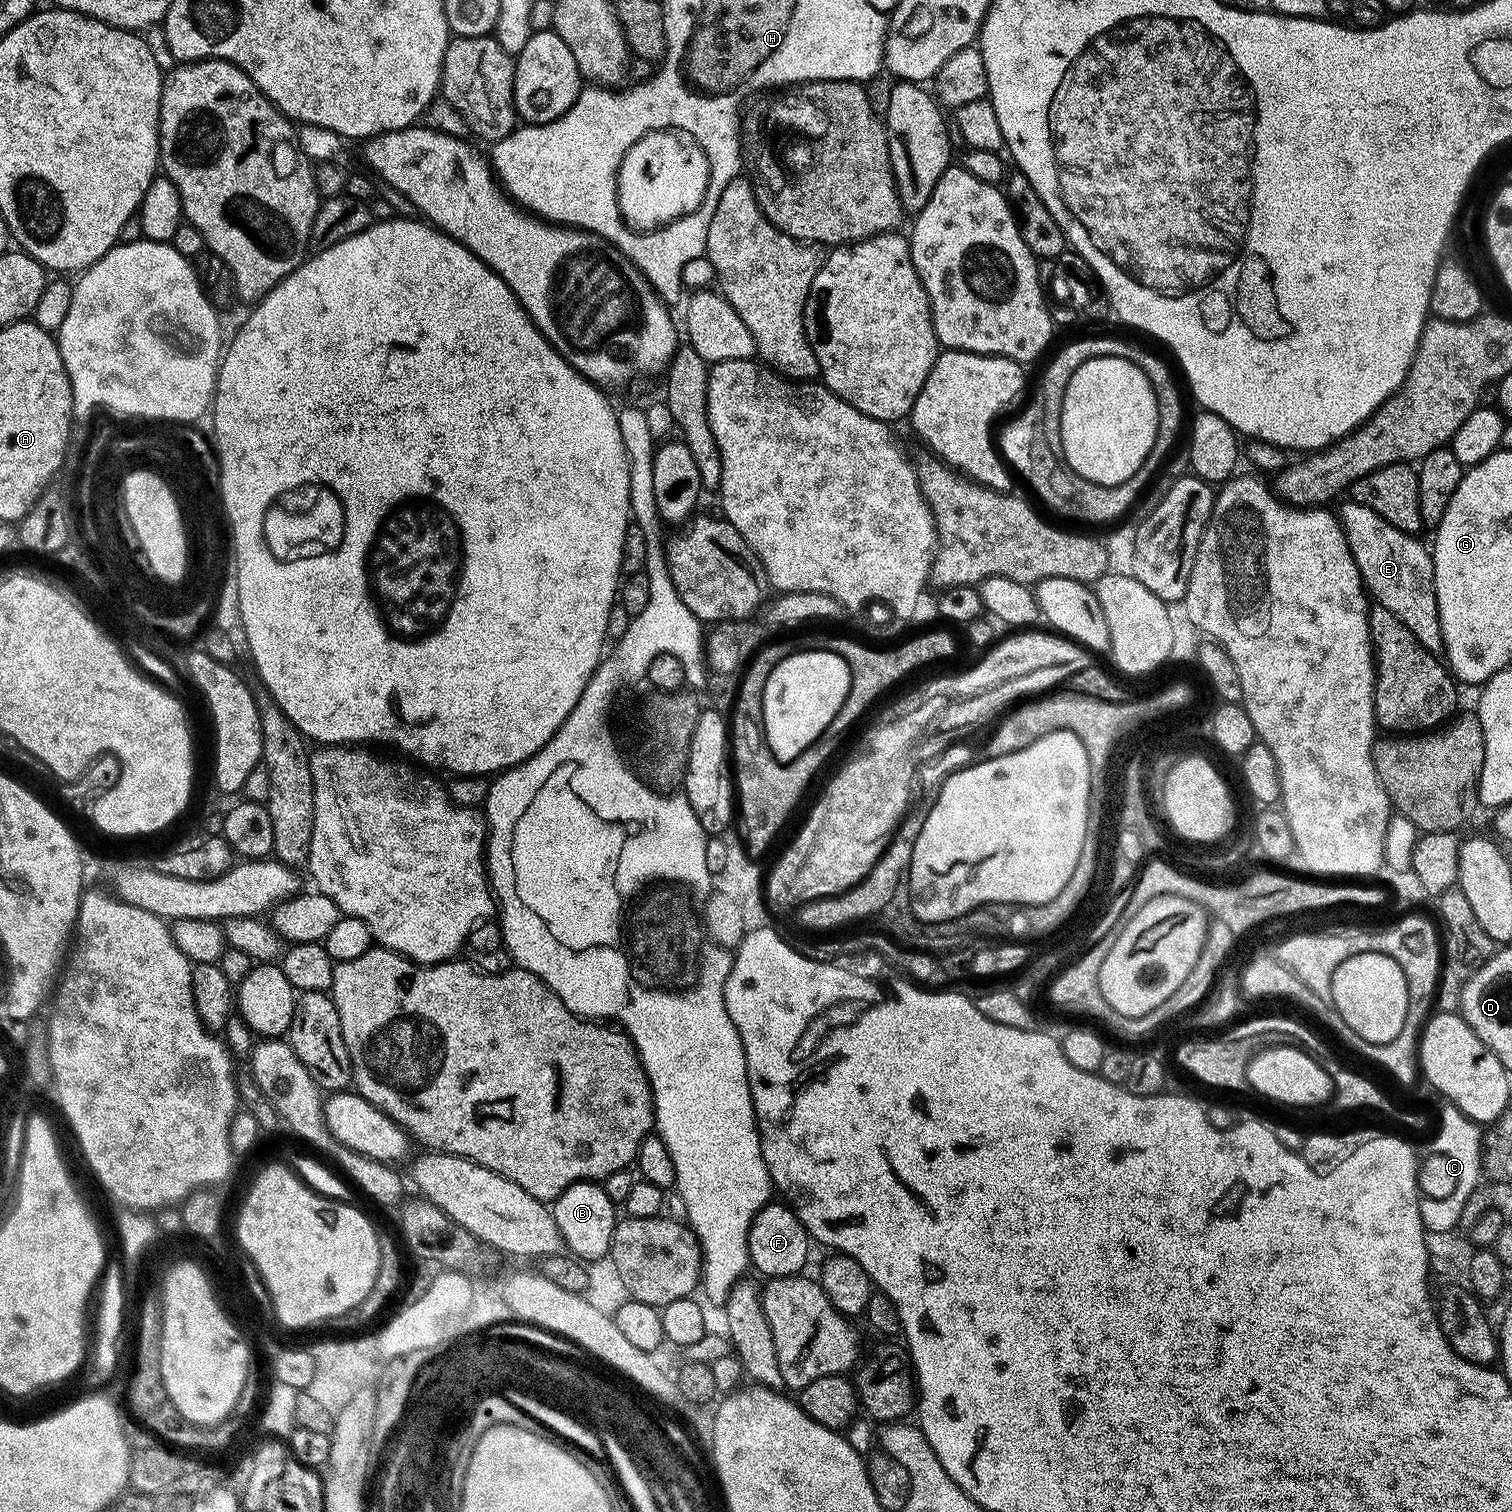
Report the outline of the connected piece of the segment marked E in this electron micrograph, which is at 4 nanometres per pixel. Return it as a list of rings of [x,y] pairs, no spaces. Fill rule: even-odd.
[[[1363,501],[1344,502],[1338,512],[1338,521],[1341,525],[1341,531],[1351,550],[1352,560],[1360,572],[1361,580],[1367,591],[1373,596],[1373,599],[1379,607],[1387,609],[1399,618],[1400,623],[1407,626],[1420,645],[1422,645],[1432,655],[1439,655],[1444,649],[1444,639],[1441,636],[1440,616],[1437,614],[1436,598],[1436,575],[1432,554],[1429,547],[1418,540],[1413,533],[1404,532],[1401,528],[1395,527],[1384,516],[1378,515],[1372,507],[1366,506]]]

